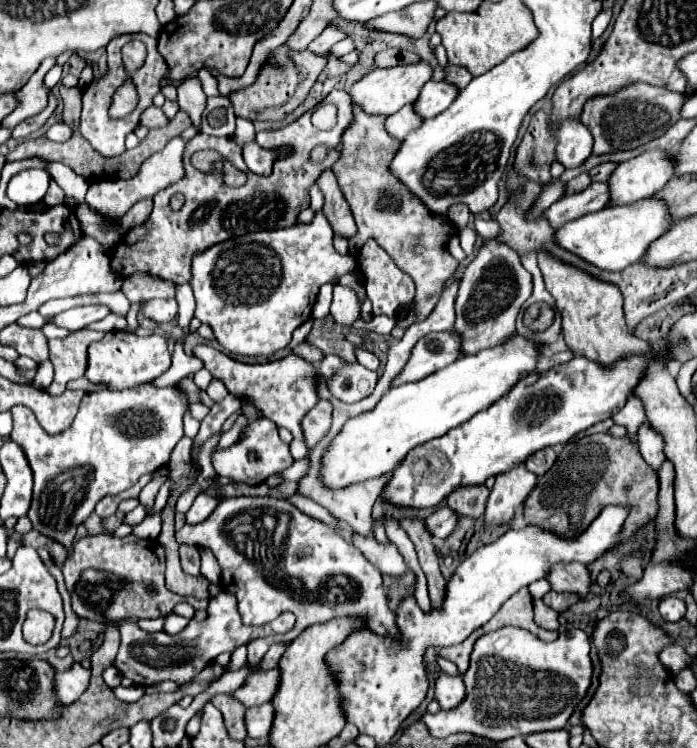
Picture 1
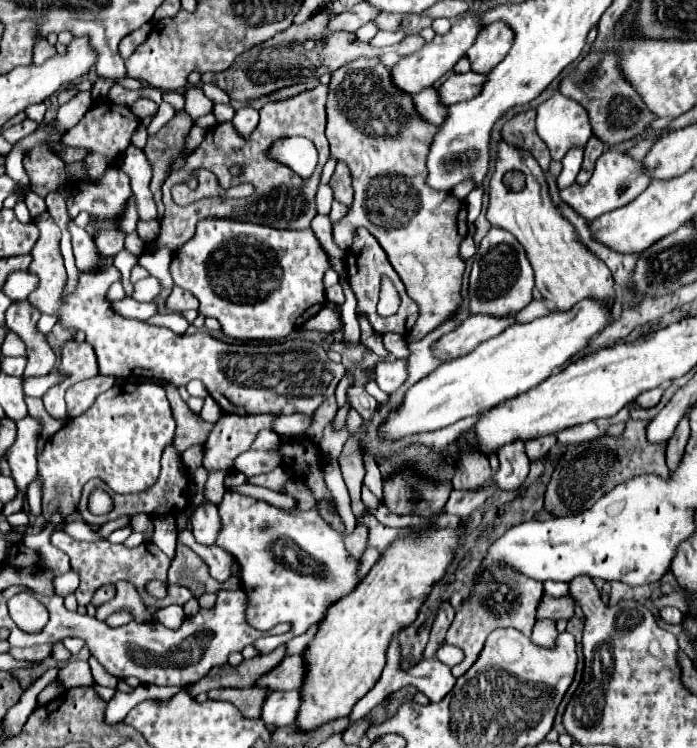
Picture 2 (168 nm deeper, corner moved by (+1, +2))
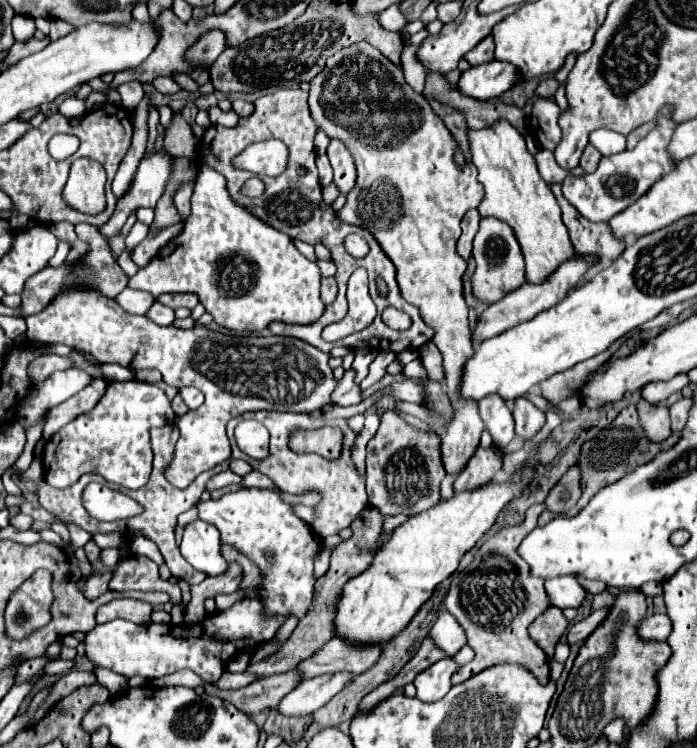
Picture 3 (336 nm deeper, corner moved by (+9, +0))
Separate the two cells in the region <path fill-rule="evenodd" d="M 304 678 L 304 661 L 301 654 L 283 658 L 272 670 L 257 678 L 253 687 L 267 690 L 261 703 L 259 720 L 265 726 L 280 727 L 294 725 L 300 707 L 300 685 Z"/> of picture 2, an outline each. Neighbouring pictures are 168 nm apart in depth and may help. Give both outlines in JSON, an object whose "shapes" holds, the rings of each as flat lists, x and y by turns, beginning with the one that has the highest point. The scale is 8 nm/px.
{"shapes":[[[301,654,283,658,272,670,257,678,253,687,267,692,299,690,304,678,304,661]],[[299,690,269,691,261,703,259,720,274,727,274,731,283,726,292,727,300,707,299,694]]]}

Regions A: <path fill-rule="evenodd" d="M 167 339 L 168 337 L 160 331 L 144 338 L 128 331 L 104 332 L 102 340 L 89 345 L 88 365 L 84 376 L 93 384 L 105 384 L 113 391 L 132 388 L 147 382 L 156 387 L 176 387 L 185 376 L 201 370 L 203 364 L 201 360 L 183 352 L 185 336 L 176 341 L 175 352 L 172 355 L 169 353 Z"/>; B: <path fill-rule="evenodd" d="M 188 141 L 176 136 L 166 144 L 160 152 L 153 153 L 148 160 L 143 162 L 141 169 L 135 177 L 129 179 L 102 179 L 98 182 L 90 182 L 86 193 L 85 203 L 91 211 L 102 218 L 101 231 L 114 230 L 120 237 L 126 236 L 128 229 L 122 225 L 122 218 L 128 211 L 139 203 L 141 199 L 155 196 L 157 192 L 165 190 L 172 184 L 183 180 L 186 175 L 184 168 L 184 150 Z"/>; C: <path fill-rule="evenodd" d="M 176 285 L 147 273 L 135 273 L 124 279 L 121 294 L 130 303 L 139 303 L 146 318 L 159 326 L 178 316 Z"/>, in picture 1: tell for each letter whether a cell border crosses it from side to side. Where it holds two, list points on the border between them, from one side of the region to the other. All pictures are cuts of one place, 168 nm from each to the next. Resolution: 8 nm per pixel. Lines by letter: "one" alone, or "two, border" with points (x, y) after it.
A: two, border (172, 355), (170, 365), (152, 382)
B: one
C: two, border (175, 299), (154, 298), (146, 300), (141, 305)

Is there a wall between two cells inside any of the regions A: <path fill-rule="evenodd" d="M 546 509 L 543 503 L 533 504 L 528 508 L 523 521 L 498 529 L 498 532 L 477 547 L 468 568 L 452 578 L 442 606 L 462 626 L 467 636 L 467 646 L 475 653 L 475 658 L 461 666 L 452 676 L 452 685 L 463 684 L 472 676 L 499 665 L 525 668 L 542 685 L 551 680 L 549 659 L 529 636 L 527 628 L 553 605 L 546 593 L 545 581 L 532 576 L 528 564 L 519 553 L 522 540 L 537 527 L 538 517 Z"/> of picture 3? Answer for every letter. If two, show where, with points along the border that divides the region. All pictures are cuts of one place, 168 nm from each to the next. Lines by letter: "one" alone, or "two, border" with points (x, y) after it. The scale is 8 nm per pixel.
A: one

